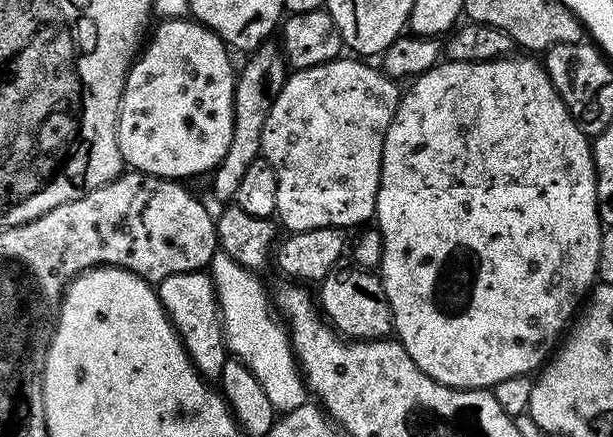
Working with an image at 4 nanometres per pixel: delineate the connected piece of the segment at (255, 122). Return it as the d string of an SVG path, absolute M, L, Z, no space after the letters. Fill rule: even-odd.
M276 42L261 43L255 51L248 52L246 59L249 60L242 67L240 64L235 85L231 145L227 145L227 153L223 161L211 175L213 195L221 205L236 200L239 193L239 180L243 178L243 173L247 173L247 165L251 165L251 161L255 161L261 155L263 125L267 125L267 113L271 113L271 105L275 105L275 97L279 97L279 89L283 89L287 78L285 53Z

